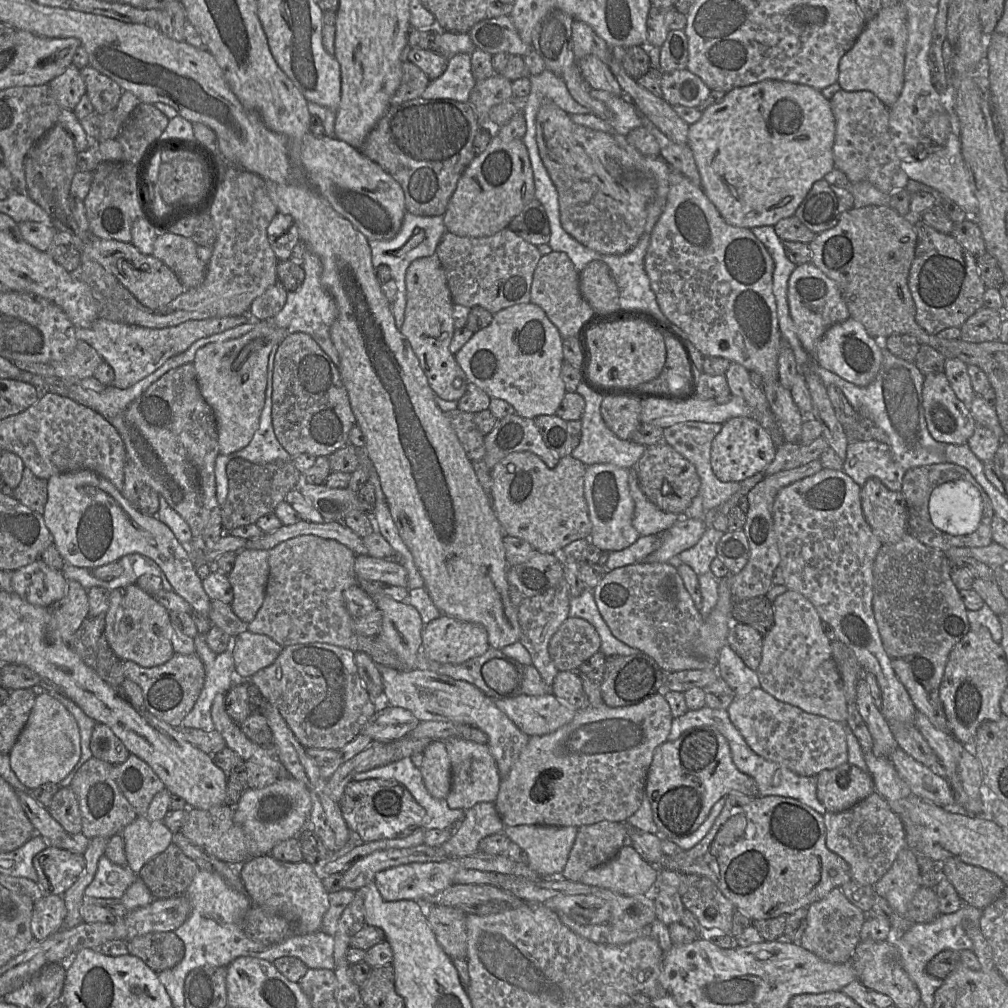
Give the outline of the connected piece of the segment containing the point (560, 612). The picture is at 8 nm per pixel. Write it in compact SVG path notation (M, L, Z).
M563 578L556 587L543 595L525 598L518 607L518 621L521 628L519 642L527 649L533 666L537 668L542 679L549 687L552 686L559 670L549 656L548 646L559 627L569 618L570 599L569 586Z

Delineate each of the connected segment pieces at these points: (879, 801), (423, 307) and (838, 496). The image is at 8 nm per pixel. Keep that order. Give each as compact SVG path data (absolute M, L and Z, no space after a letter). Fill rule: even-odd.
M875 791L845 811L827 811L824 822L827 847L849 864L851 880L864 886L874 886L891 868L899 851L907 847L900 817L885 798Z
M437 254L412 261L406 271L405 282L406 307L399 331L409 341L435 395L446 401L458 401L465 394L469 380L449 350L455 332L454 303Z
M822 468L812 476L783 487L777 493L772 506L773 525L780 553L778 566L782 570L787 589L804 595L813 604L821 620L831 625L836 639L854 652L864 672L872 673L876 677L882 694L881 712L886 720L890 724L914 724L917 709L892 668L873 614L873 562L882 542L864 518L860 490L861 486L843 470L828 468Z

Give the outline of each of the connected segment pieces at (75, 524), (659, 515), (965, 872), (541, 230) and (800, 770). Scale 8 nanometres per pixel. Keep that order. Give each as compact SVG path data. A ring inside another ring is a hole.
M79 470L52 476L48 479L48 498L42 516L53 536L53 543L66 565L93 570L117 562L128 554L141 554L152 559L161 568L175 593L186 600L194 611L208 618L211 600L195 570L188 547L182 545L171 529L157 517L146 515L133 506L105 478L91 470Z
M635 468L629 471L629 489L635 503L633 526L640 536L661 534L670 528L680 515L664 512L654 505L642 492Z
M946 858L941 863L941 871L965 904L981 910L995 902L1006 887L993 872L955 858Z
M535 198L511 220L507 228L536 247L548 244L550 240L548 217L542 204Z
M761 687L736 696L727 710L732 723L755 753L798 775L817 776L823 770L848 762L846 723L781 702Z

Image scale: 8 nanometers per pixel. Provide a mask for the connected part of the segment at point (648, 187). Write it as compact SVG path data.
M543 99L535 127L539 156L558 192L562 228L601 254L622 255L633 249L644 232L647 207L656 193L653 175L635 164L612 135L574 123L550 99Z

